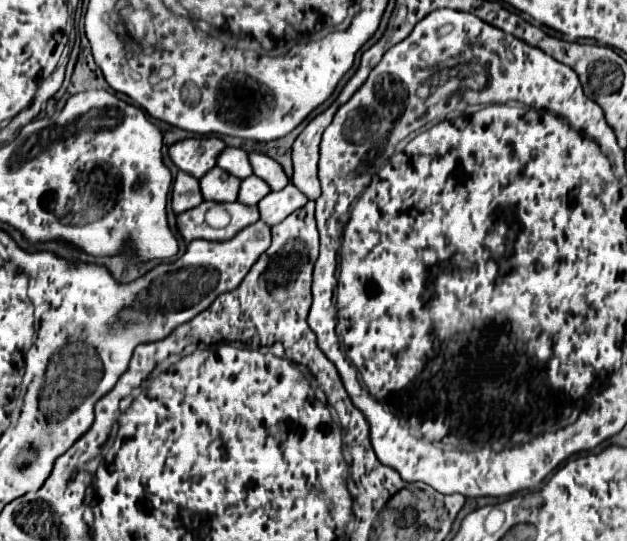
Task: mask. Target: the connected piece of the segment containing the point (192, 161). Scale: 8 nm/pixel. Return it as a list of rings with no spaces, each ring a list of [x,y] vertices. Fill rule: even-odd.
[[[215,136],[185,138],[185,140],[179,140],[169,146],[169,156],[179,170],[183,170],[195,178],[203,178],[215,166],[215,160],[223,148],[225,148],[225,142]],[[201,146],[205,148],[203,154],[197,152]]]

